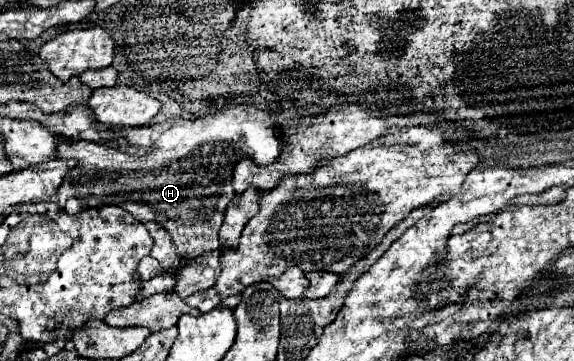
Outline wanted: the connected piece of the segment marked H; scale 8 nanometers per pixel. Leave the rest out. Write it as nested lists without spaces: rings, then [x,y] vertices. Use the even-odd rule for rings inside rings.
[[[244,104],[196,120],[176,118],[176,120],[164,120],[148,128],[122,128],[122,134],[134,146],[152,146],[152,154],[146,154],[144,158],[132,158],[122,150],[112,150],[106,144],[88,142],[88,140],[62,142],[58,146],[58,154],[56,154],[58,158],[76,158],[80,162],[76,170],[68,172],[68,178],[64,180],[64,198],[58,198],[58,204],[64,206],[64,202],[70,196],[76,196],[94,208],[116,204],[128,210],[140,222],[146,220],[160,222],[162,226],[168,226],[168,232],[172,234],[178,254],[182,258],[198,258],[204,252],[212,252],[220,248],[218,230],[224,220],[224,210],[230,204],[230,198],[226,198],[226,184],[230,184],[232,166],[236,158],[248,154],[256,158],[256,162],[262,166],[274,162],[276,154],[280,154],[280,138],[274,130],[274,114]]]

